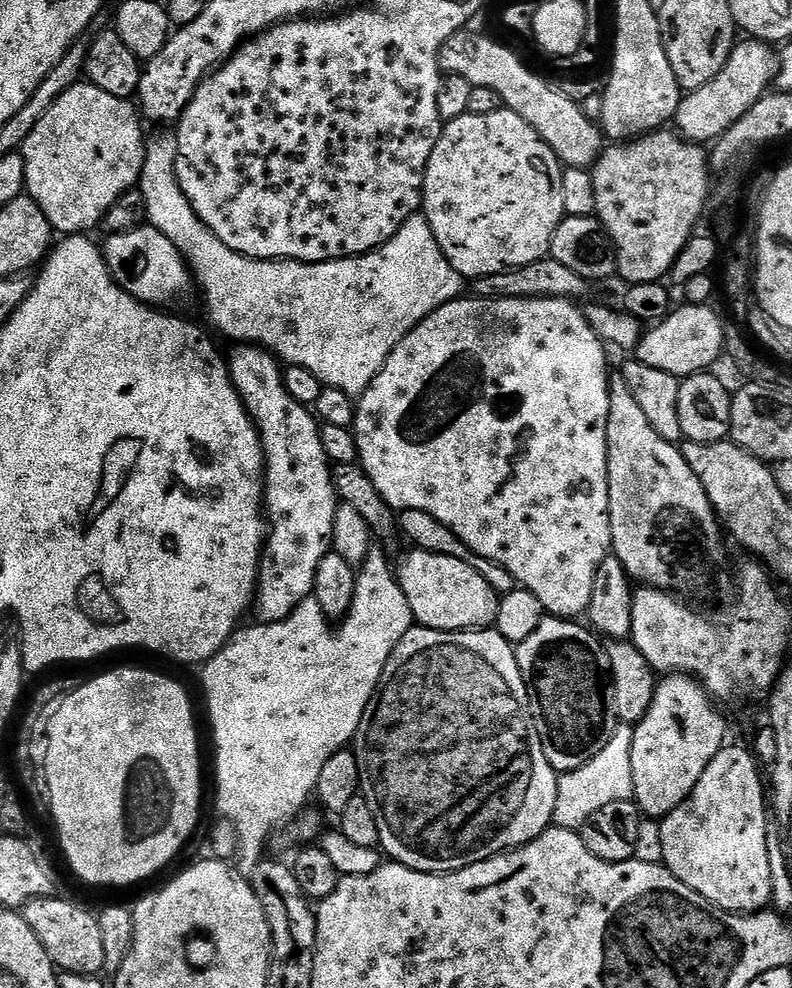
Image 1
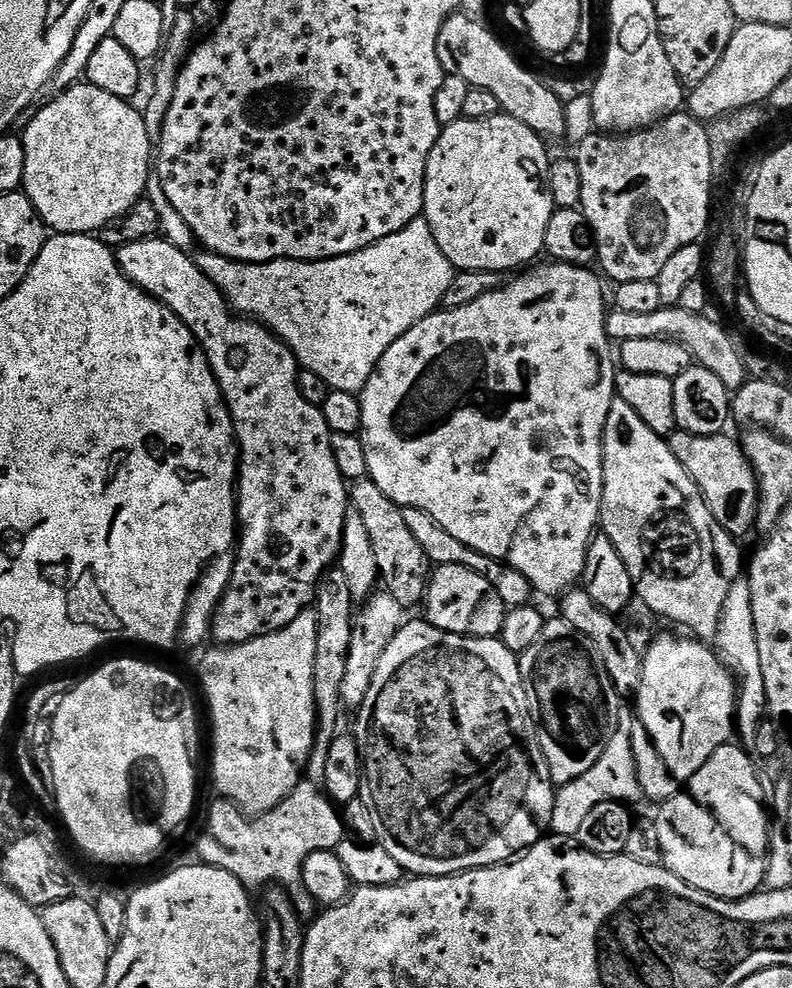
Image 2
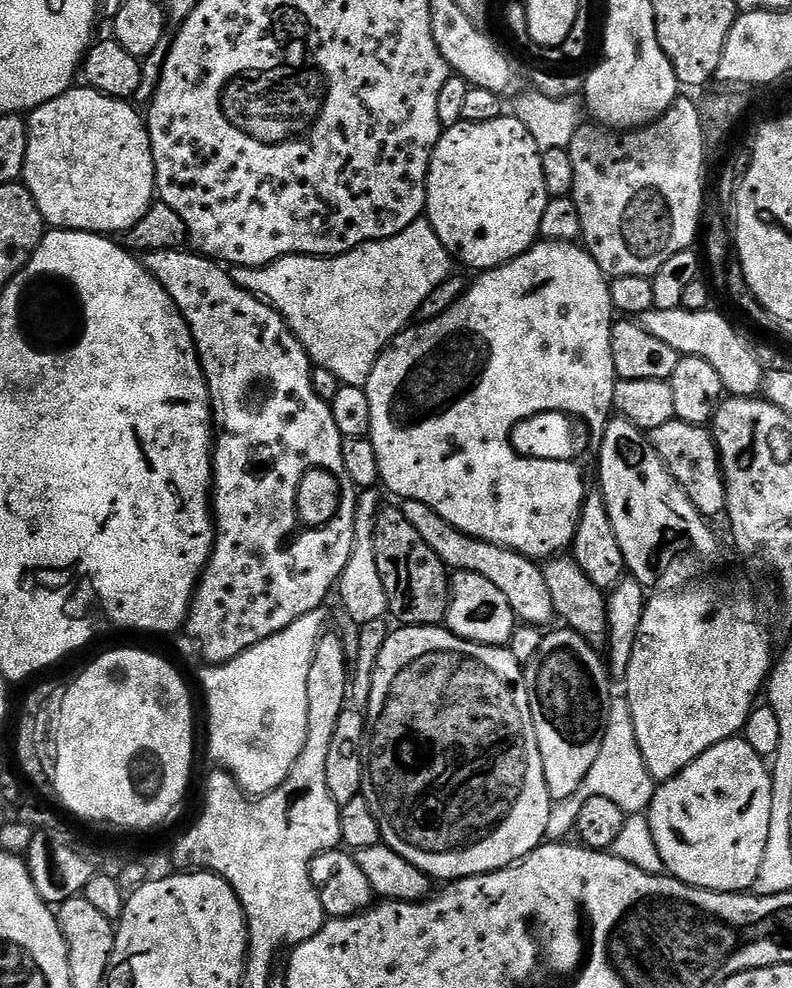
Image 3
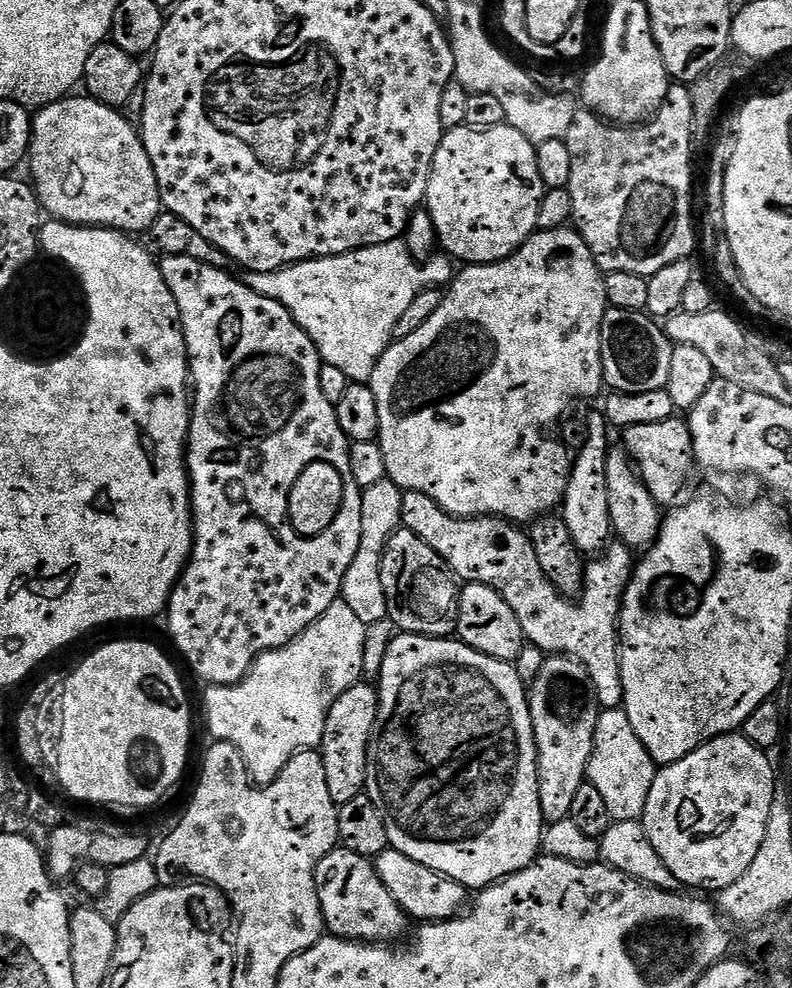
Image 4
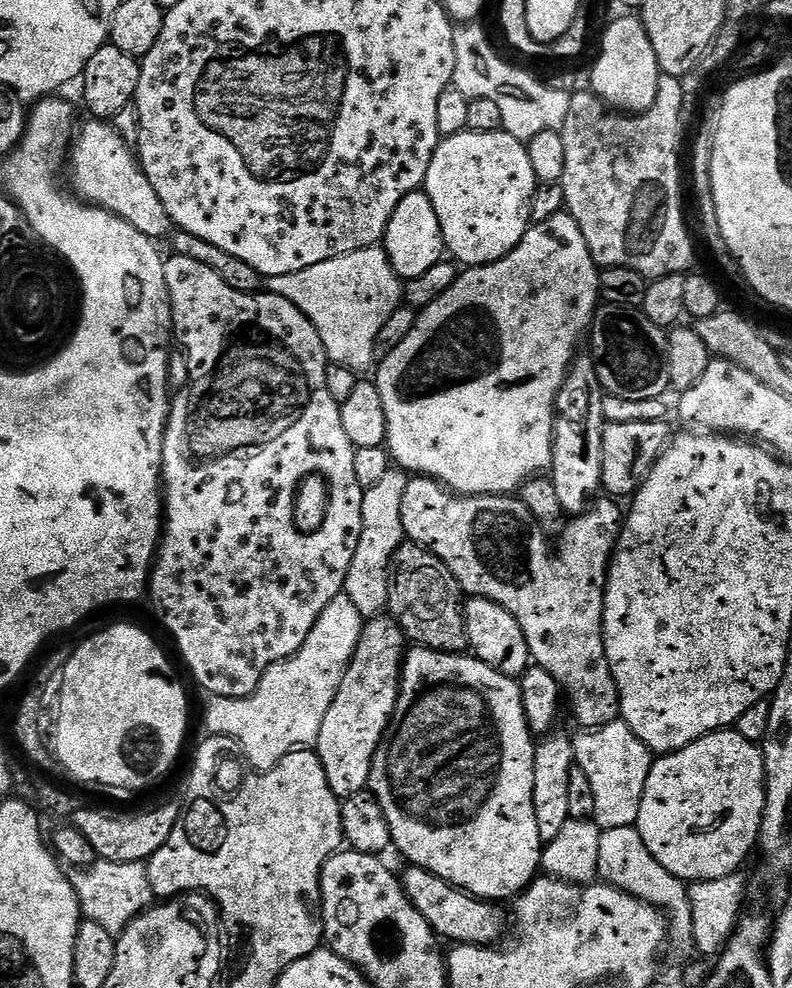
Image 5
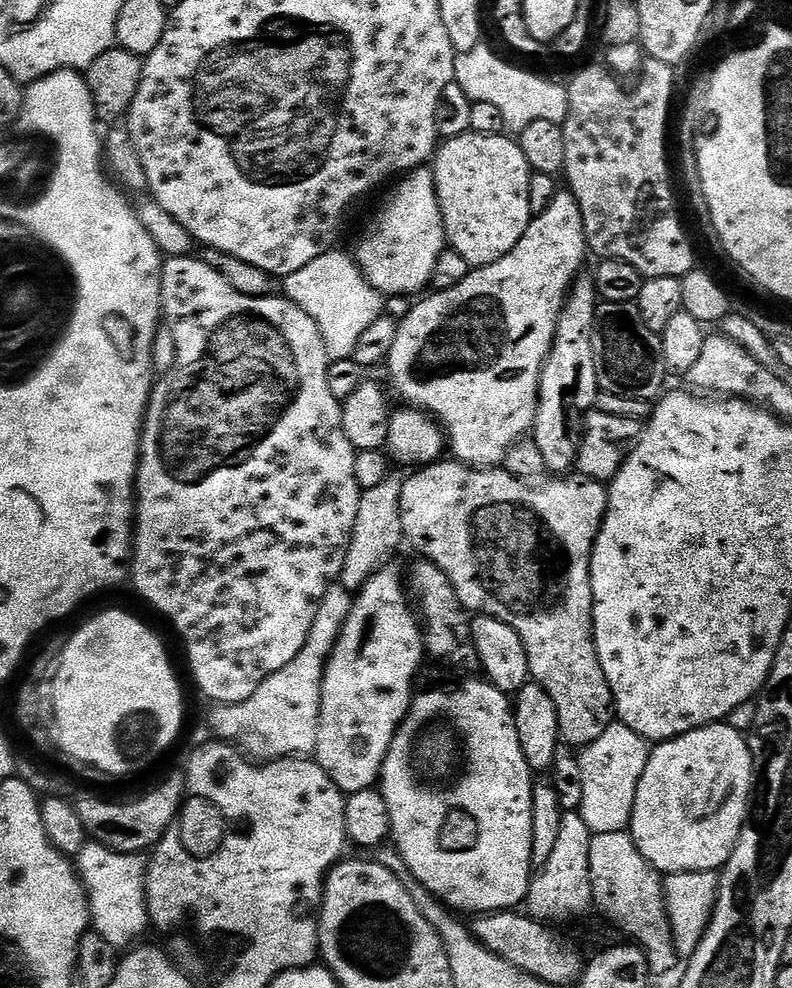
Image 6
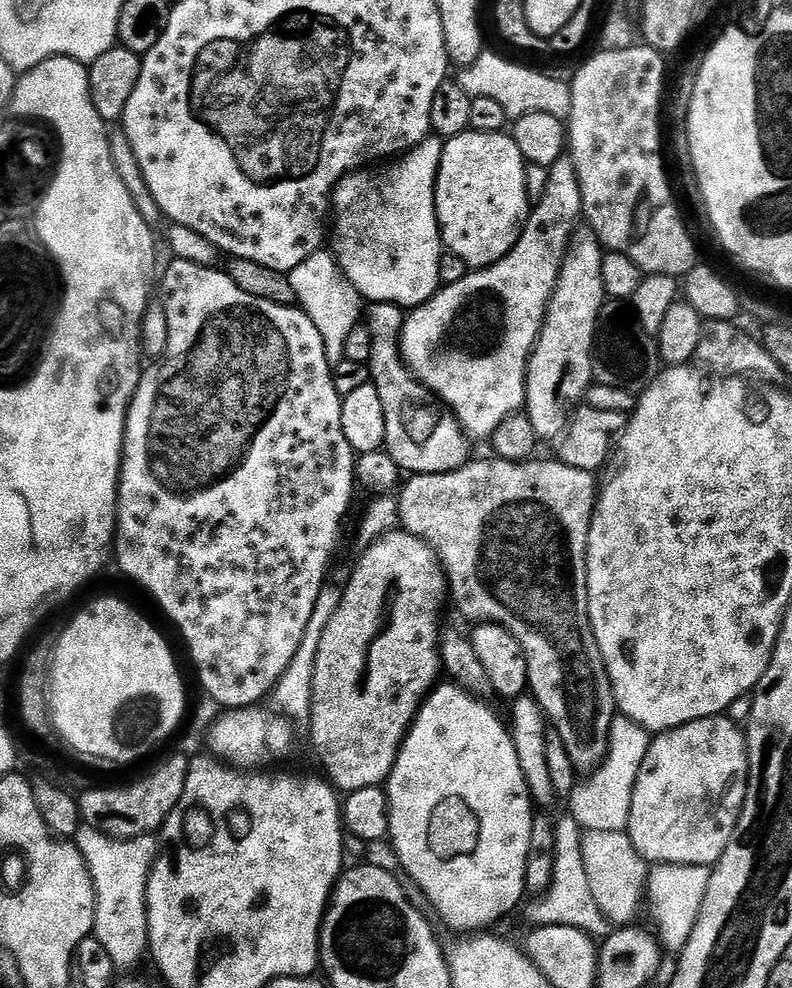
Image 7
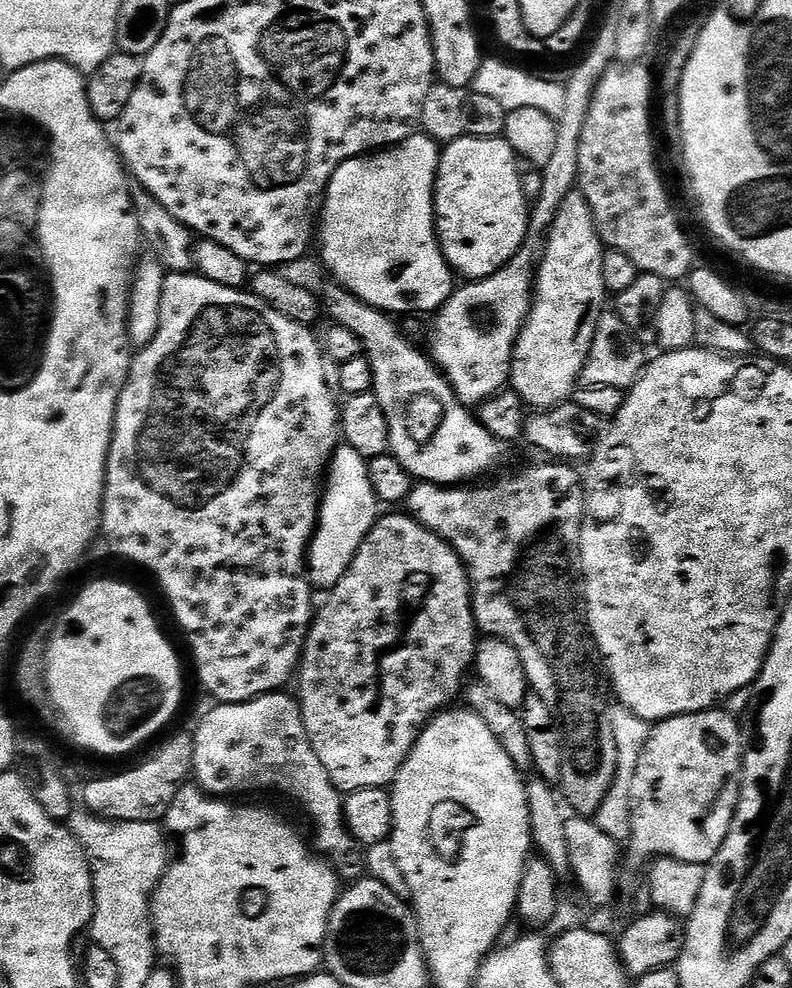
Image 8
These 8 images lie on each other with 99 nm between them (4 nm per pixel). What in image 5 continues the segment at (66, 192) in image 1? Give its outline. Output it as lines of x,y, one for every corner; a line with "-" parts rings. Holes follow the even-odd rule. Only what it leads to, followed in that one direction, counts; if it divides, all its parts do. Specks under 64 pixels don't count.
95,118
89,119
84,129
75,133
70,145
70,164
72,160
72,184
75,195
97,208
115,212
134,230
146,234
154,242
167,237
173,231
172,219
166,214
166,206
154,194
150,178
140,168
140,161
133,145
120,136
120,131
111,123

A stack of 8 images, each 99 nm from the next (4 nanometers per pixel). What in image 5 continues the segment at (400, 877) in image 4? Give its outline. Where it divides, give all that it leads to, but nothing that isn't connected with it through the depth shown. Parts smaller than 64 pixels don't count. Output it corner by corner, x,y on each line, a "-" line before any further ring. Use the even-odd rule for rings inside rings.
405,867
402,872
402,883
414,910
418,910
418,914
422,914
426,922
430,922
437,937
445,941
452,940
453,945
483,944
485,946
495,945
505,939
504,912
500,909
503,907
499,903
481,900
479,896
462,892
454,888
450,882
430,874
430,870
425,868

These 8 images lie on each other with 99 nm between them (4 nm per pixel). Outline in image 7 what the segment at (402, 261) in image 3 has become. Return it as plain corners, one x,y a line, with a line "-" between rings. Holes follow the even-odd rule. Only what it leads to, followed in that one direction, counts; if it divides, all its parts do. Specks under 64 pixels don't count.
321,250
310,254
302,266
294,266
292,272
287,273
288,281
292,287
295,303
307,314
310,322
322,334
322,346
326,346
326,358
329,364
335,365
344,359
344,343
350,330
358,327
361,319
362,297
355,286
344,277
344,273
336,265
336,258
331,251

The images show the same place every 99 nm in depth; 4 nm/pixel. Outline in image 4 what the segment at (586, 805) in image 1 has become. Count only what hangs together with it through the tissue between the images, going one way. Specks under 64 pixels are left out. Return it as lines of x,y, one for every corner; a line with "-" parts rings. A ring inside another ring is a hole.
623,707
603,709
594,730
586,780
602,794
613,821
643,817
646,798
650,798
650,786
654,786
657,771
658,765
650,758
646,746
642,746
642,738
634,734
634,726
630,726
630,718

